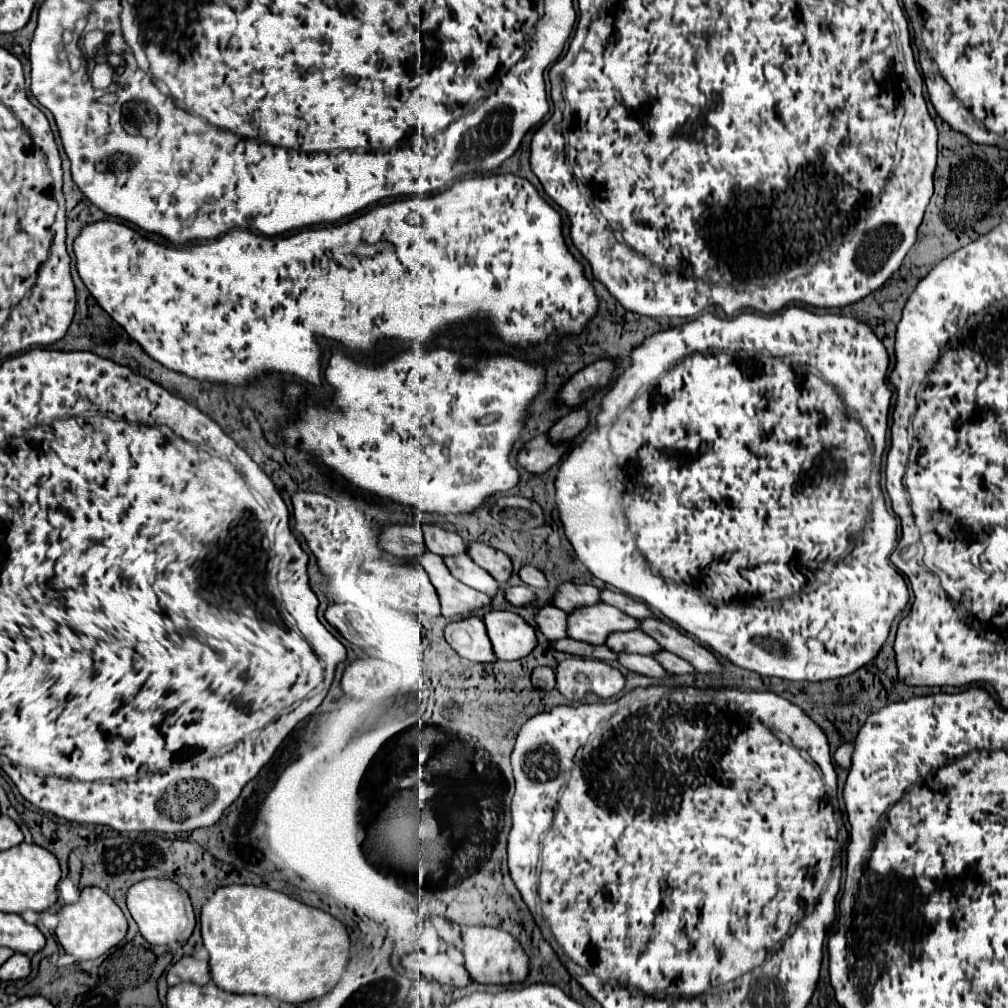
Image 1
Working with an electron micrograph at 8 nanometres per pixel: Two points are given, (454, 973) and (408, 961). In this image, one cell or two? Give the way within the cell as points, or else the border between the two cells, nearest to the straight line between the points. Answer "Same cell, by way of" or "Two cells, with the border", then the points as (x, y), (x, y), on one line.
Same cell, by way of (431, 965)

